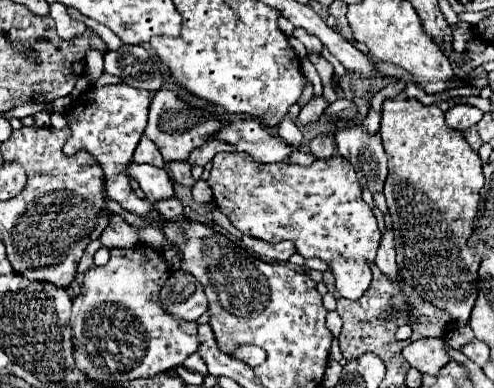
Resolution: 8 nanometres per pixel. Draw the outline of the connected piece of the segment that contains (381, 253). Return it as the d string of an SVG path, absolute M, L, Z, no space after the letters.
M387 229L381 237L381 245L375 257L375 265L379 267L379 271L383 271L383 275L387 275L395 285L401 285L399 273L397 273L397 265L395 265L395 247L393 247L393 231Z

